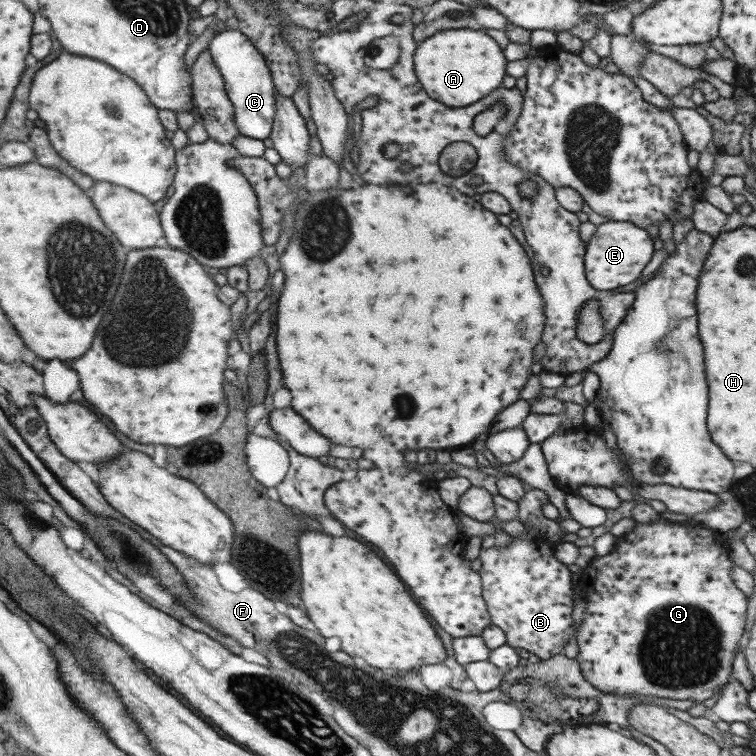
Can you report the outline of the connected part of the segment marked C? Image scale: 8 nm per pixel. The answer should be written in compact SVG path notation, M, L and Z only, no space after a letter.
M239 28L218 32L209 42L208 49L215 67L223 76L226 95L232 102L235 122L241 135L266 140L271 136L276 119L277 90L264 55Z

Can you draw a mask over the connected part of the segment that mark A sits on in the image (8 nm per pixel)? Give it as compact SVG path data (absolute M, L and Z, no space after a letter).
M481 28L446 29L416 48L414 71L430 98L448 107L461 108L479 102L502 87L508 61L503 48Z

